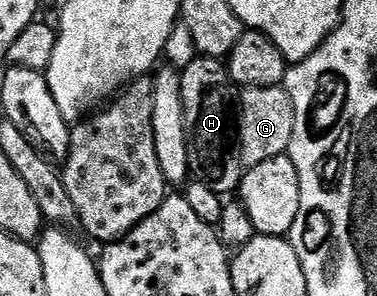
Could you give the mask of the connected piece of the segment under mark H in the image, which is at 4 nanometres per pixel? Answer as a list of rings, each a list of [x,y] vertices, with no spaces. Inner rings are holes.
[[[198,56],[181,71],[189,165],[200,181],[222,196],[229,196],[240,187],[247,169],[241,159],[241,111],[234,86],[226,63],[219,58]]]

